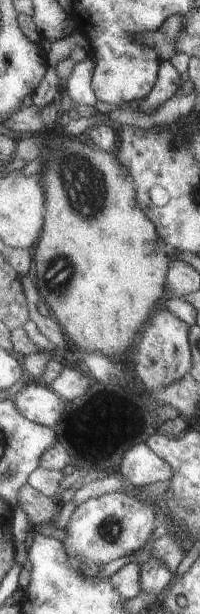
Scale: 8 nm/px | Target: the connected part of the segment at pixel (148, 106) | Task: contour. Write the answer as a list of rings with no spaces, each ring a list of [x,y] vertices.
[[[160,61],[155,86],[137,107],[145,114],[153,114],[166,100],[175,95],[182,85],[180,73],[169,61]]]

